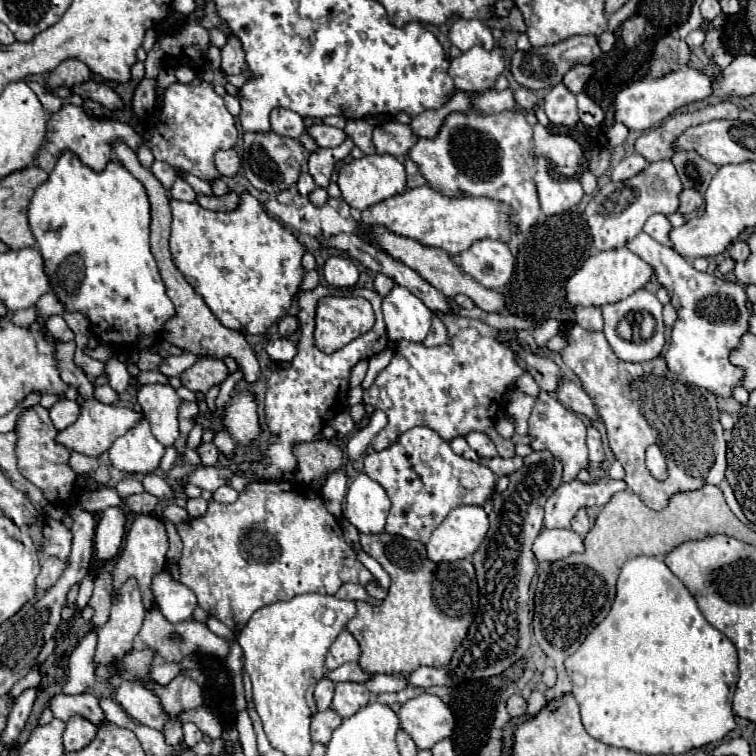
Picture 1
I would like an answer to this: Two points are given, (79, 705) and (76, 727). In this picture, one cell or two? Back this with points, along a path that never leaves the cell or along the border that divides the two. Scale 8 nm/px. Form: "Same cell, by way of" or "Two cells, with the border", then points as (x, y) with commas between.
Two cells, with the border (65, 722), (68, 722), (74, 715), (82, 715), (83, 718), (89, 719), (92, 723), (94, 723), (95, 726), (98, 726), (99, 728)

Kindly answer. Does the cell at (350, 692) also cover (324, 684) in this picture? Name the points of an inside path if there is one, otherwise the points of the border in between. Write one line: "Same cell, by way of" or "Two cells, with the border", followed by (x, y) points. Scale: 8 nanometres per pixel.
Two cells, with the border (331, 708), (332, 699), (334, 698), (335, 693), (335, 684)

